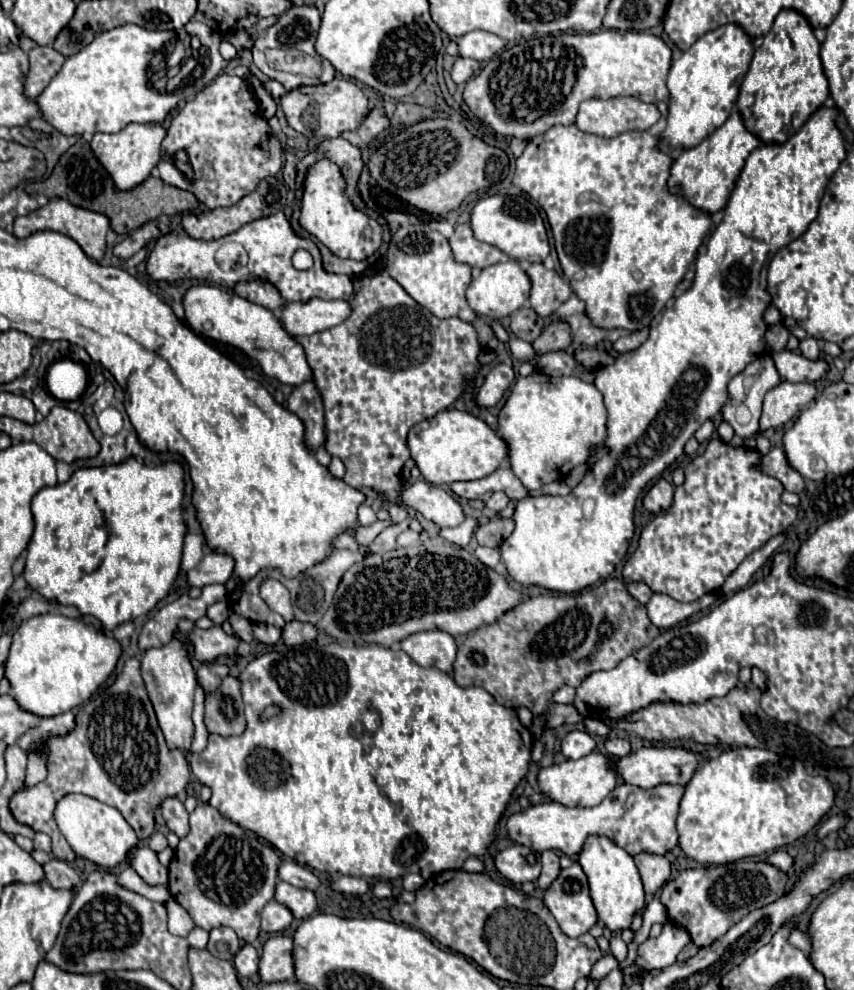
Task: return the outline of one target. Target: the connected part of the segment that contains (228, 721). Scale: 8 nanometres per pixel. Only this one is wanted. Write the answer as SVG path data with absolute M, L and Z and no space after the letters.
M236 677L222 679L220 687L206 697L204 723L210 733L240 735L246 729L244 705L240 697L240 681Z

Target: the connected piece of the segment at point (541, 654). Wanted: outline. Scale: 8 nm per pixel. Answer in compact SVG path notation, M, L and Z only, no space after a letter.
M610 577L602 585L588 587L578 593L530 597L512 611L504 613L494 625L486 625L476 633L468 635L464 645L458 649L458 657L454 663L454 679L460 687L486 689L504 707L528 707L534 715L550 711L550 719L546 723L548 729L558 725L576 725L582 721L580 713L572 705L554 705L552 695L562 685L578 687L592 671L616 667L624 657L648 645L658 635L660 629L648 619L646 607L626 591L624 581Z

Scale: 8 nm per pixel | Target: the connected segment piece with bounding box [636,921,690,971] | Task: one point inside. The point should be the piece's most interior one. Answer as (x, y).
(656, 953)

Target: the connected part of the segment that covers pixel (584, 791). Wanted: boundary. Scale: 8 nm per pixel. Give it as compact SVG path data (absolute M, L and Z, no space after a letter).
M592 751L590 755L576 761L566 759L562 763L542 767L538 773L538 787L546 797L550 797L552 801L560 801L562 805L594 807L616 787L616 775L608 769L608 759L598 751Z

